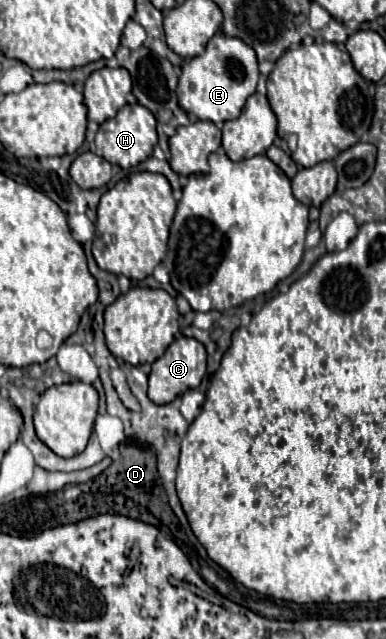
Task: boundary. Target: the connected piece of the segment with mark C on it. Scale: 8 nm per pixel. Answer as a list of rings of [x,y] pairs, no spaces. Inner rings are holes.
[[[180,336],[176,338],[166,352],[152,364],[152,372],[150,372],[150,388],[148,388],[148,396],[154,404],[168,404],[174,398],[178,398],[182,392],[196,388],[202,380],[206,372],[206,350],[204,346],[196,340],[196,338],[186,338]]]

